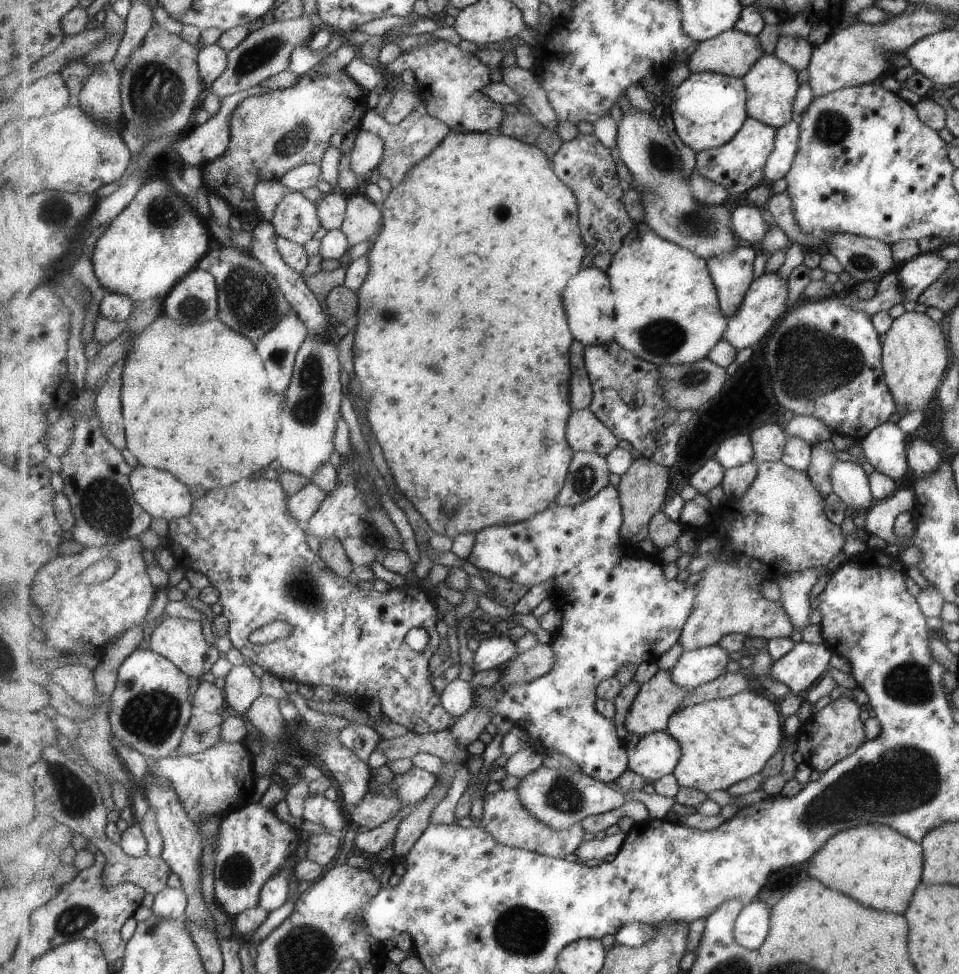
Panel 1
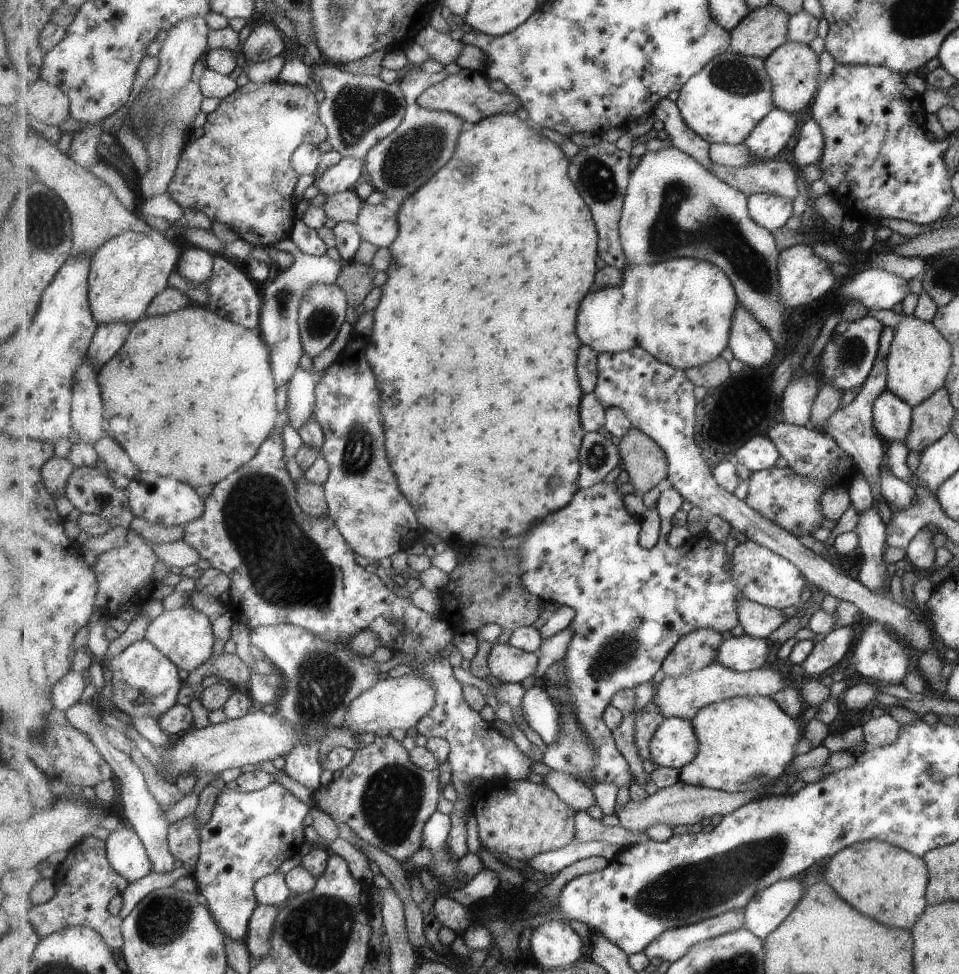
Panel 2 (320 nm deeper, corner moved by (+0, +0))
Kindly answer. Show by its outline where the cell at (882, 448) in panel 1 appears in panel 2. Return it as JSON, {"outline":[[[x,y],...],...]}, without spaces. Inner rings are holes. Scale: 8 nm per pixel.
{"outline":[[[881,464],[878,469],[878,479],[880,495],[887,503],[891,513],[910,507],[916,491],[910,487],[903,479],[899,479],[887,464]]]}

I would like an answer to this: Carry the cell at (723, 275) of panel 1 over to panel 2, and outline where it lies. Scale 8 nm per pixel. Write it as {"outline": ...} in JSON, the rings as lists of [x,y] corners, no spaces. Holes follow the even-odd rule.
{"outline":[[[741,304],[735,311],[729,347],[744,366],[755,368],[766,367],[777,354],[774,338],[768,328]]]}

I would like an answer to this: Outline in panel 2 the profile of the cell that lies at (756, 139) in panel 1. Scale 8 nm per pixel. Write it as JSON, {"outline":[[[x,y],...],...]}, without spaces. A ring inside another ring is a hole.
{"outline":[[[775,108],[754,128],[744,143],[754,160],[766,161],[789,147],[791,138],[796,136],[797,126],[794,113]]]}

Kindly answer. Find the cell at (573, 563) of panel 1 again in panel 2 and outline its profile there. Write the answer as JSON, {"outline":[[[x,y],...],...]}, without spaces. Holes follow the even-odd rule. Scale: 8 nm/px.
{"outline":[[[612,478],[607,481],[600,482],[599,484],[594,484],[593,486],[579,489],[577,494],[575,494],[574,499],[561,510],[547,515],[545,519],[540,521],[538,525],[535,525],[526,535],[527,537],[522,541],[519,546],[520,550],[520,569],[522,570],[521,580],[523,584],[532,592],[535,596],[538,596],[546,602],[555,602],[559,605],[570,606],[577,612],[573,620],[571,621],[571,626],[574,628],[574,637],[570,642],[569,650],[567,651],[566,657],[564,658],[564,666],[562,670],[555,674],[555,676],[547,677],[546,674],[543,676],[544,683],[548,690],[553,687],[554,694],[551,695],[555,704],[559,706],[559,711],[571,709],[572,713],[578,718],[578,721],[582,724],[582,727],[586,730],[586,733],[590,736],[592,743],[597,751],[596,767],[594,768],[594,775],[598,782],[614,782],[617,788],[629,787],[631,784],[636,783],[634,774],[630,769],[630,764],[623,756],[621,749],[618,747],[618,743],[615,740],[614,732],[607,726],[606,720],[604,719],[604,714],[607,708],[612,705],[615,695],[618,695],[622,690],[634,689],[640,684],[649,682],[659,670],[662,669],[663,661],[670,655],[676,644],[683,638],[687,636],[690,632],[697,629],[715,629],[716,631],[727,632],[733,630],[737,624],[740,624],[739,620],[739,603],[740,600],[747,599],[751,602],[756,602],[768,607],[786,609],[793,605],[800,605],[803,599],[806,597],[808,592],[806,591],[806,576],[803,571],[786,557],[773,552],[770,548],[761,546],[756,542],[751,540],[746,540],[745,542],[739,543],[735,550],[733,550],[730,558],[728,557],[727,546],[723,542],[713,542],[706,544],[705,547],[697,548],[697,537],[693,537],[692,540],[683,544],[682,547],[671,548],[667,544],[667,534],[671,532],[673,528],[673,522],[671,518],[675,516],[675,512],[681,510],[681,506],[685,504],[685,497],[677,490],[675,487],[665,488],[662,495],[659,497],[659,502],[655,504],[657,512],[659,512],[659,518],[661,518],[661,530],[659,530],[659,535],[661,538],[655,547],[646,549],[640,543],[640,532],[642,530],[641,519],[635,518],[626,507],[623,495],[617,489],[619,486],[616,485]],[[731,562],[730,567],[726,565]],[[559,688],[565,688],[565,692],[561,694],[557,693],[556,690]]]}

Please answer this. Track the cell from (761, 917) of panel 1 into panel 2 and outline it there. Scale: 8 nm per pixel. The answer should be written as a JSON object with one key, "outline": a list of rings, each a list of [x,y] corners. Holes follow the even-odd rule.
{"outline":[[[795,877],[762,889],[745,907],[745,927],[765,940],[795,910],[806,890],[805,884]]]}

